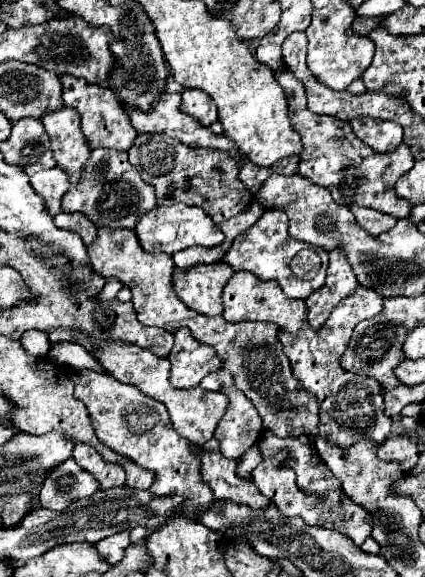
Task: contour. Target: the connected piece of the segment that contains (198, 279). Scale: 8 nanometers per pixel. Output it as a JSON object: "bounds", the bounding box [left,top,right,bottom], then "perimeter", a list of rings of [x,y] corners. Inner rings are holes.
{"bounds":[172,263,234,317],"perimeter":[[[224,263],[212,265],[194,265],[186,271],[174,269],[172,285],[180,301],[184,301],[190,309],[216,317],[222,313],[222,287],[230,279],[234,271]]]}

